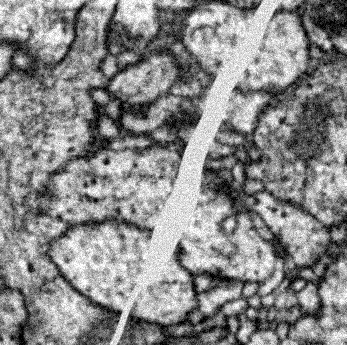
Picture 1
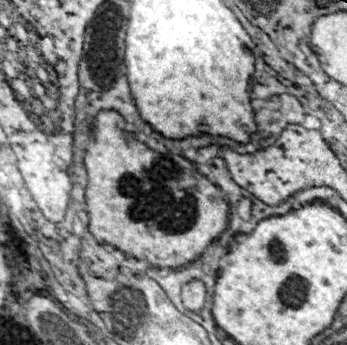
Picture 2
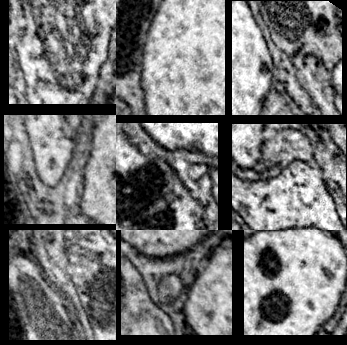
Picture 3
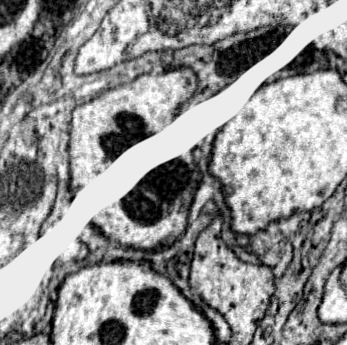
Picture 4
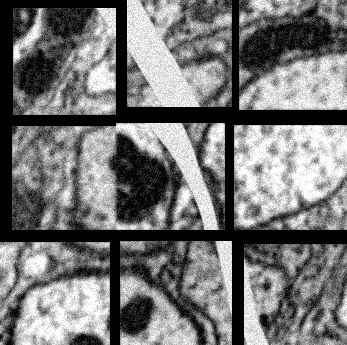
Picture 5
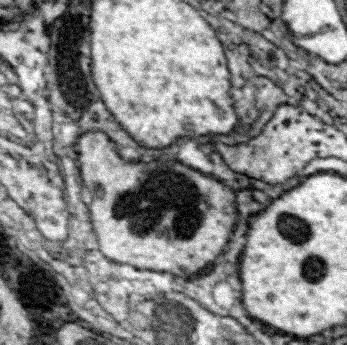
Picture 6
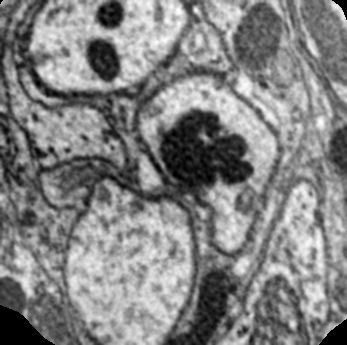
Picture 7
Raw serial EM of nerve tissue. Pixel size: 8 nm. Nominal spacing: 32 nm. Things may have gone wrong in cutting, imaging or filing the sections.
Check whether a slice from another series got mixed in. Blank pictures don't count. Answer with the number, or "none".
1

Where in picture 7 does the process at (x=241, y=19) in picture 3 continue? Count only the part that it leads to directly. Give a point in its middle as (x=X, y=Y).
(x=129, y=267)

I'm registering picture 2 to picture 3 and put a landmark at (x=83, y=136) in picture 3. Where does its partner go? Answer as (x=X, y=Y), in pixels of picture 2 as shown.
(x=75, y=164)

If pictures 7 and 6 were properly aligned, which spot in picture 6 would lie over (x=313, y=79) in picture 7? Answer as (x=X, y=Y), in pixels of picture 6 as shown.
(x=108, y=327)

